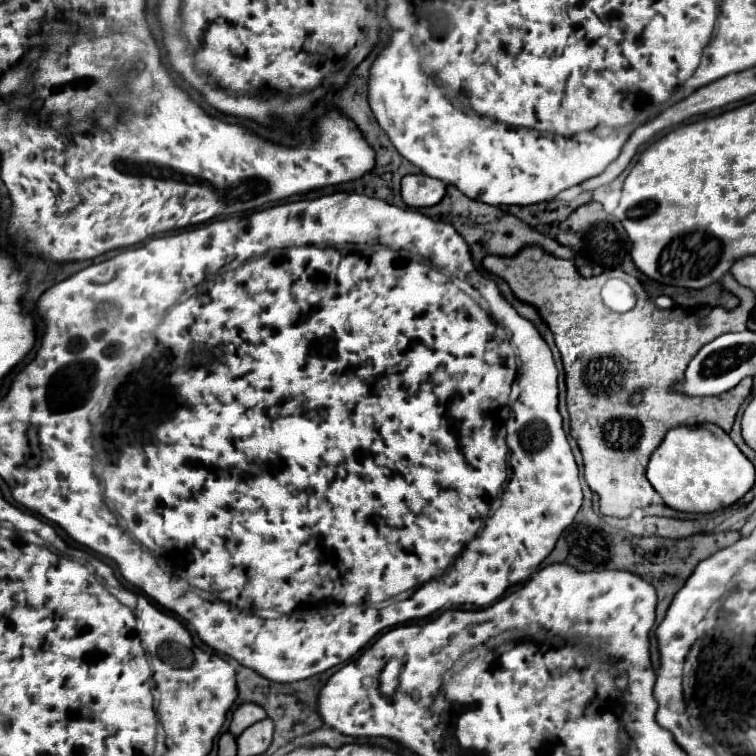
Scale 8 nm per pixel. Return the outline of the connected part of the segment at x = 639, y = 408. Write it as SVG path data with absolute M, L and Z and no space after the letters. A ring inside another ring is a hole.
M525 246L511 258L487 256L483 264L487 272L501 276L519 300L535 306L555 336L567 374L571 436L577 440L583 454L585 480L589 488L599 494L601 514L627 518L635 508L653 502L655 490L645 470L667 430L711 422L731 432L735 414L751 392L751 378L745 378L733 390L715 398L689 398L671 388L683 382L687 364L701 346L725 332L741 332L747 328L747 320L755 308L755 294L737 284L731 274L721 278L721 286L729 286L729 292L741 298L739 308L729 312L723 306L715 306L709 318L705 318L705 326L697 326L691 310L655 308L639 280L623 270L609 270L593 278L583 278L571 260L555 258L539 246ZM613 276L625 280L633 288L637 296L633 310L611 312L601 302L599 292ZM635 392L643 394L637 406L631 404Z

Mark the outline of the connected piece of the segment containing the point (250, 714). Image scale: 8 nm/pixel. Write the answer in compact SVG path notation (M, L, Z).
M241 704L233 714L233 720L229 724L229 734L235 736L235 738L241 736L249 726L263 720L265 716L267 714L265 714L265 710L261 706L257 706L257 704Z

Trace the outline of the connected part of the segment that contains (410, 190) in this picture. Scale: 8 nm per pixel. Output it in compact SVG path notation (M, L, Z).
M413 174L413 176L405 176L401 180L403 202L411 208L435 206L443 200L445 192L447 192L447 188L441 180L429 178L425 174Z

